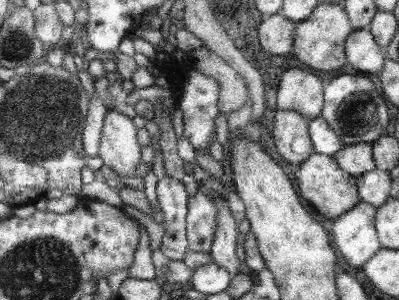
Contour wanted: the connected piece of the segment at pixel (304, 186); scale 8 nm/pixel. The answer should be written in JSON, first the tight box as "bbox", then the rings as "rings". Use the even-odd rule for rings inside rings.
{"bbox":[296,153,358,219],"rings":[[[314,153],[298,166],[296,176],[303,198],[318,210],[317,214],[322,214],[325,218],[337,219],[358,206],[358,177],[345,172],[334,157]]]}

